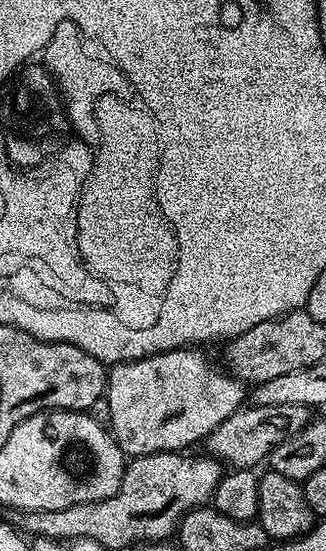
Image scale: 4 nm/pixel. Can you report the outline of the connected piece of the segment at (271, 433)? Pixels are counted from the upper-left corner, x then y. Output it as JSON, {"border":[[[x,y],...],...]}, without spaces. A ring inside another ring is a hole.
{"border":[[[246,404],[231,416],[227,416],[227,420],[223,420],[223,424],[219,424],[219,428],[212,430],[203,446],[210,455],[216,456],[226,467],[239,470],[257,468],[260,467],[260,462],[264,463],[268,459],[269,453],[276,446],[283,444],[283,440],[298,434],[310,420],[310,407],[303,404],[267,404],[266,406]]]}

